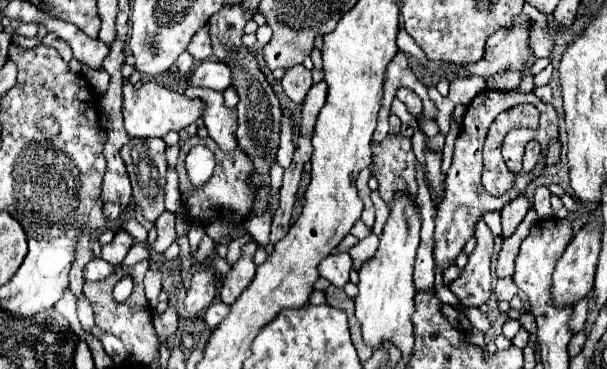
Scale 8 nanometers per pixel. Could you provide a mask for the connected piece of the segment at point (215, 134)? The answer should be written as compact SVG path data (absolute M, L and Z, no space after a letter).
M185 89L185 95L199 97L205 101L207 107L203 113L203 121L209 131L209 137L219 145L219 149L225 149L225 153L237 149L237 115L235 111L223 105L223 95L211 89Z

